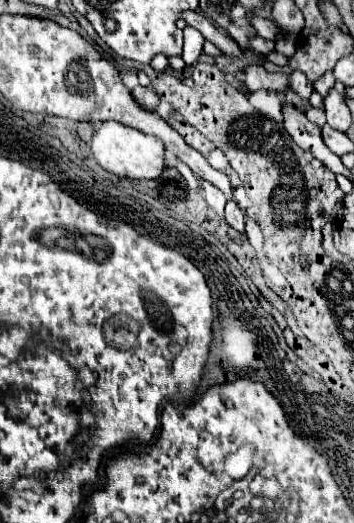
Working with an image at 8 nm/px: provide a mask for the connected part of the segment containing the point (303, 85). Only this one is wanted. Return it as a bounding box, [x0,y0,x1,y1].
[290,71,312,99]

